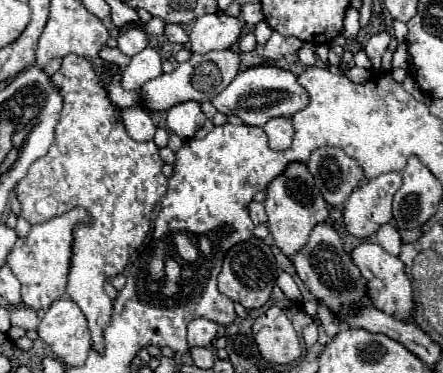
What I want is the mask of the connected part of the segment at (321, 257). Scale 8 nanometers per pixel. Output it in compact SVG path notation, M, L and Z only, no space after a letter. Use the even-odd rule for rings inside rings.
M318 223L312 229L308 243L292 257L292 263L296 267L298 277L308 287L308 291L316 299L320 299L330 311L346 313L352 307L362 305L362 299L366 295L366 281L362 279L358 267L350 259L350 255L344 251L340 235L328 223ZM312 253L314 253L314 263L312 263Z

